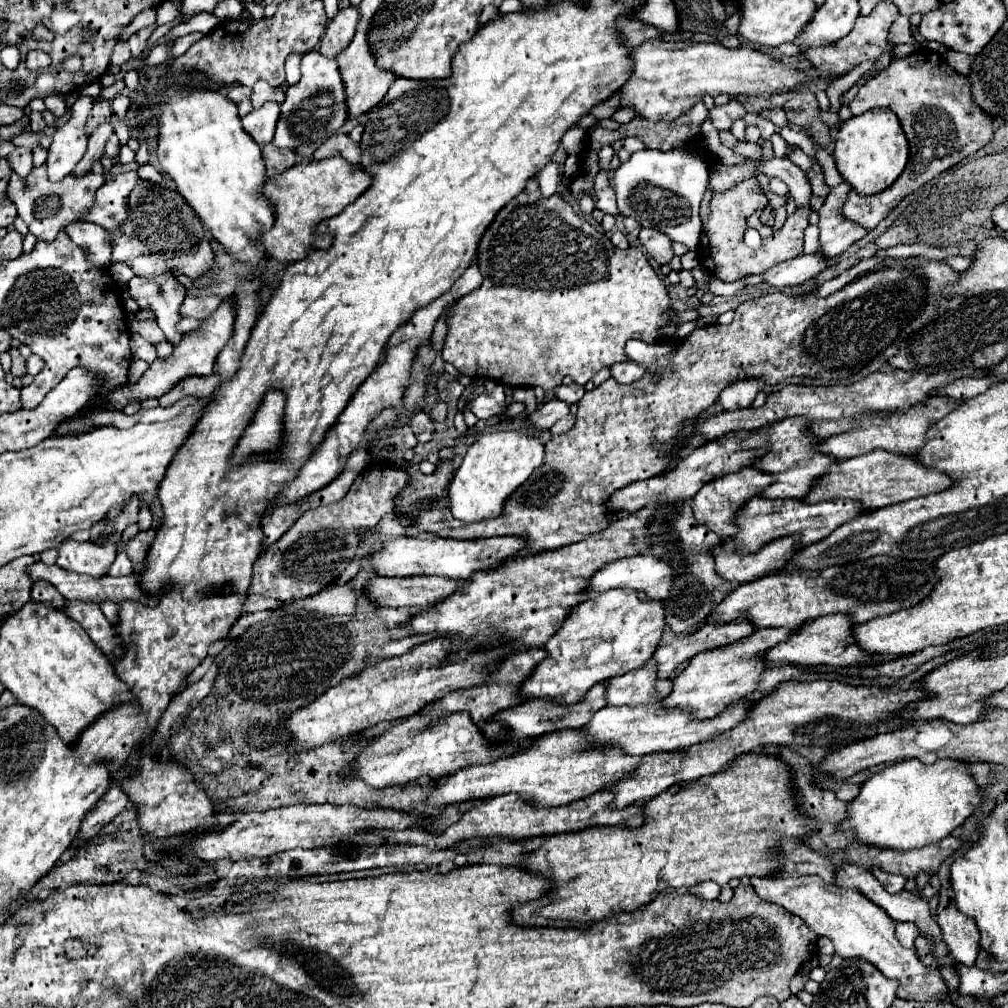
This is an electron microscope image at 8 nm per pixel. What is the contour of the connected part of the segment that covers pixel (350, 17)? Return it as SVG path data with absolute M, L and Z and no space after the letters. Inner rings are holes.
M343 8L337 12L337 16L329 22L325 36L319 42L319 52L323 56L335 58L343 48L349 46L349 40L355 36L355 28L359 22L359 8Z

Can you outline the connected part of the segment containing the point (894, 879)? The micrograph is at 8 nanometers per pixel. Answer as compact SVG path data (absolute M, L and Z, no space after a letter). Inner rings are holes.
M873 868L873 874L877 876L877 880L885 886L887 892L901 892L903 886L905 886L905 880L903 876L897 876L897 874L889 874L889 872L881 872L881 868Z

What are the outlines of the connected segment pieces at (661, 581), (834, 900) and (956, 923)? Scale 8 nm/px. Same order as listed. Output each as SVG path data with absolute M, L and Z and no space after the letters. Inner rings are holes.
M639 554L605 564L589 580L585 596L593 598L611 588L633 588L645 592L651 600L665 600L665 596L669 596L671 582L673 568L669 568L669 564L653 558L651 554Z
M819 876L751 877L751 886L765 902L773 902L799 916L817 936L827 936L835 944L835 952L843 958L863 958L875 964L887 978L899 980L897 996L903 1000L937 1000L937 994L947 992L943 976L933 964L925 968L917 958L915 948L903 948L895 938L895 922L883 908L873 904L853 888L825 884Z
M953 904L937 916L937 924L943 930L943 940L955 962L973 966L979 954L979 928L973 920L963 916Z

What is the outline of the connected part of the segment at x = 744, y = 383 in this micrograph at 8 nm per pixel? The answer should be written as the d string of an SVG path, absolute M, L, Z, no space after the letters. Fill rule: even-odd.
M739 380L725 388L719 396L719 402L725 410L737 410L737 408L749 408L759 392L759 380Z

